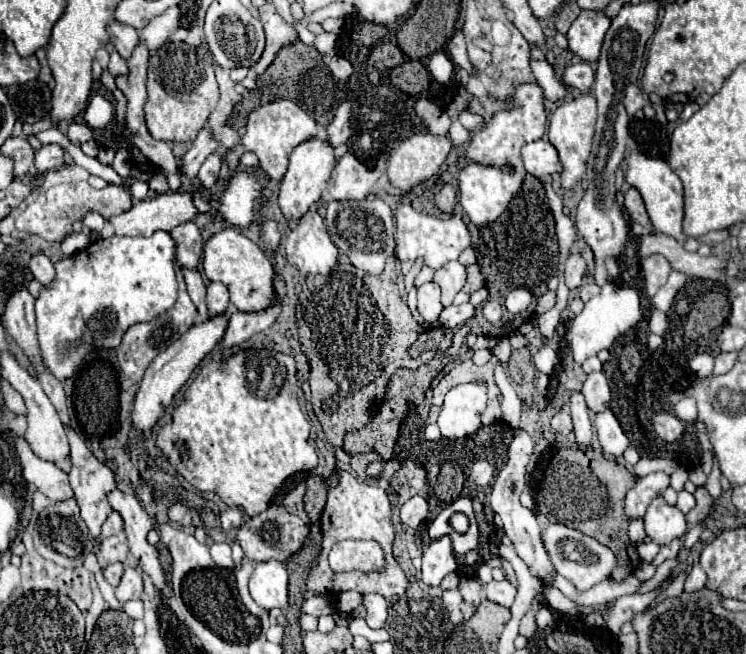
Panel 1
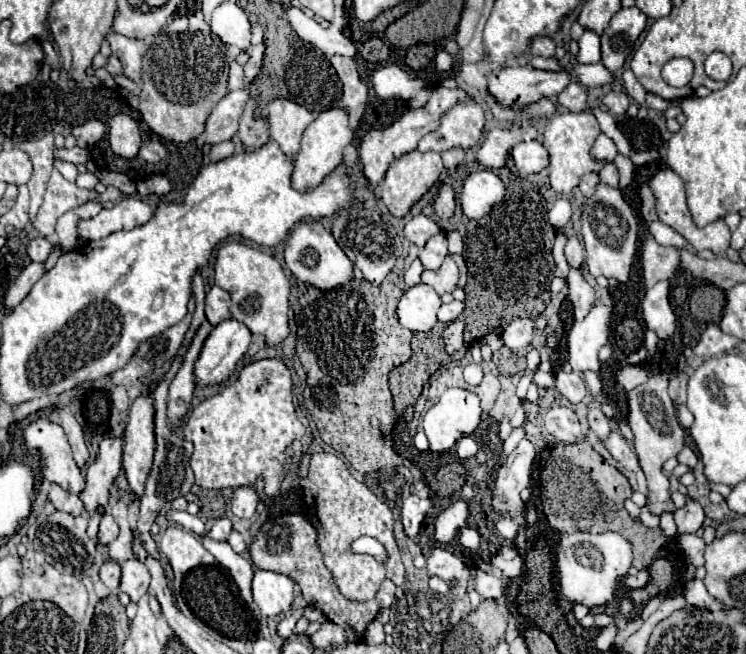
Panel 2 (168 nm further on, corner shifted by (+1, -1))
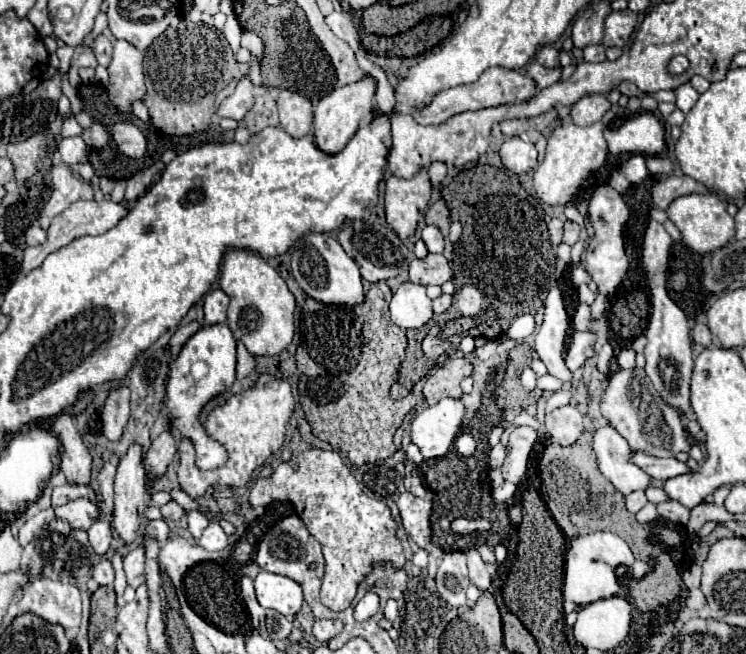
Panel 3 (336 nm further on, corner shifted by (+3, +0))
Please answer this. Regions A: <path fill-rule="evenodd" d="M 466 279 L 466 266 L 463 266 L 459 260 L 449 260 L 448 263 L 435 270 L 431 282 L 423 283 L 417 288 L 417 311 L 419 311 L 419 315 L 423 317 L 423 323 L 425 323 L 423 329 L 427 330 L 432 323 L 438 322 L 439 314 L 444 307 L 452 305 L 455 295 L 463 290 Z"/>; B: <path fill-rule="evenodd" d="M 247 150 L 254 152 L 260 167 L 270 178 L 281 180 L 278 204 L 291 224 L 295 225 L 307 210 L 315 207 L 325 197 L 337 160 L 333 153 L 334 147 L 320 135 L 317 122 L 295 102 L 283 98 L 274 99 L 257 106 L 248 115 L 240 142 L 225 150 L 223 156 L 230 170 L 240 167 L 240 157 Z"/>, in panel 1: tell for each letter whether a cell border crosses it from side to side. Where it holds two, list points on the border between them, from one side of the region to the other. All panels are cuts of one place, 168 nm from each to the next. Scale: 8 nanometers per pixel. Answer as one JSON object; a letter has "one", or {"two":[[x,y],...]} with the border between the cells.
{"A":{"two":[[431,280],[439,287],[441,292],[440,301],[444,306]]},"B":{"two":[[319,135],[313,135],[299,142],[292,149],[281,180]]}}

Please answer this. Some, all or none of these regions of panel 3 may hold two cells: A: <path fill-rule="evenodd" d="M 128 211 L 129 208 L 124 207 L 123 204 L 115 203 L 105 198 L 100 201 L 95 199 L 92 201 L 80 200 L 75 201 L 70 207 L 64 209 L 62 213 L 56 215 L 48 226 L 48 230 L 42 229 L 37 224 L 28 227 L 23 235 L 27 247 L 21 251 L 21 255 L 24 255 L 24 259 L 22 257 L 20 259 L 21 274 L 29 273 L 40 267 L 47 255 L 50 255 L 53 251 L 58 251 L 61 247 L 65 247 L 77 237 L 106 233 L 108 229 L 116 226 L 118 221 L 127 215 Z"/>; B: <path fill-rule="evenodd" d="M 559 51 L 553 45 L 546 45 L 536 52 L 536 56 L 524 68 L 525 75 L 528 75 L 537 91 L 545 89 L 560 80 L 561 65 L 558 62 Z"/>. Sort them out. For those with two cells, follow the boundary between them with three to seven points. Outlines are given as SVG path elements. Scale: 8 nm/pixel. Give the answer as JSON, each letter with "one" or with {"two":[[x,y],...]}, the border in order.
{"A":{"two":[[47,230],[43,242],[27,246]]},"B":{"two":[[534,59],[545,67],[559,68]]}}

